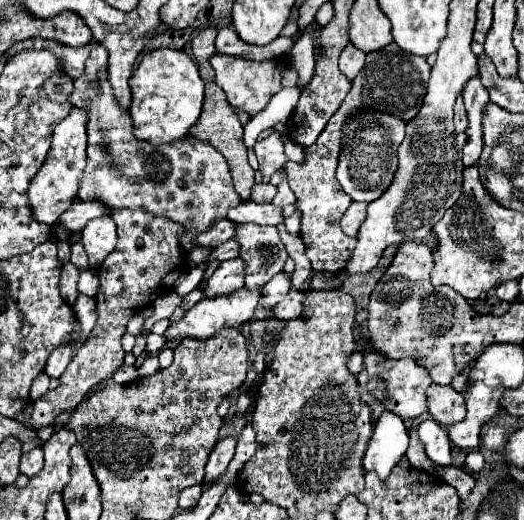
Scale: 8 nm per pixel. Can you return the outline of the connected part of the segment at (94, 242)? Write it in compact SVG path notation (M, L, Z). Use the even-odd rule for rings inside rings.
M111 216L95 218L93 222L87 222L87 226L81 232L81 242L85 246L85 252L89 256L89 266L95 270L105 260L109 252L115 250L117 234L115 234L115 222Z

